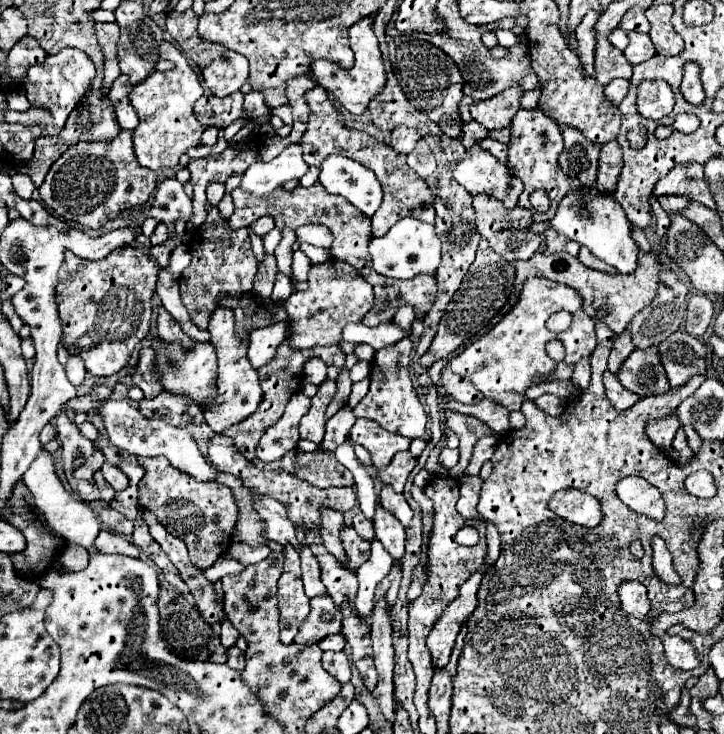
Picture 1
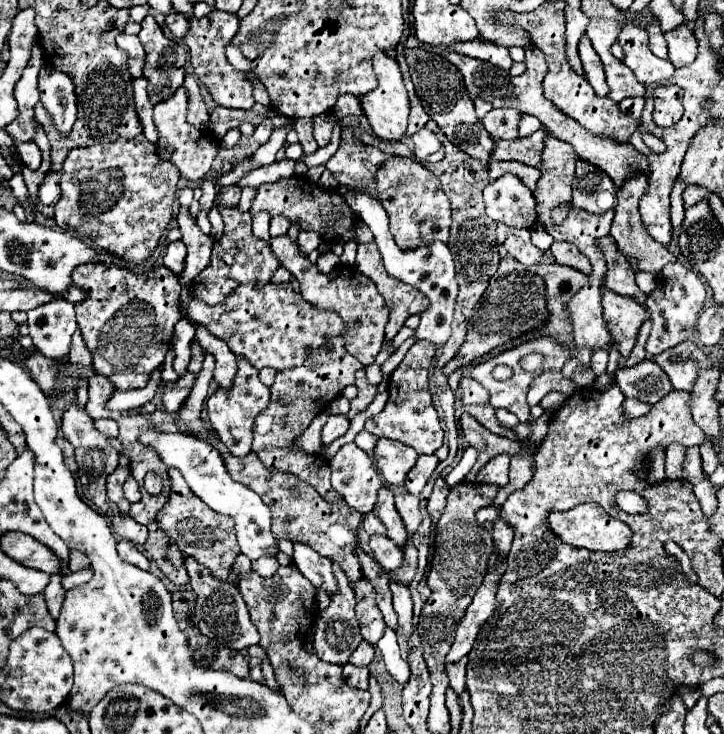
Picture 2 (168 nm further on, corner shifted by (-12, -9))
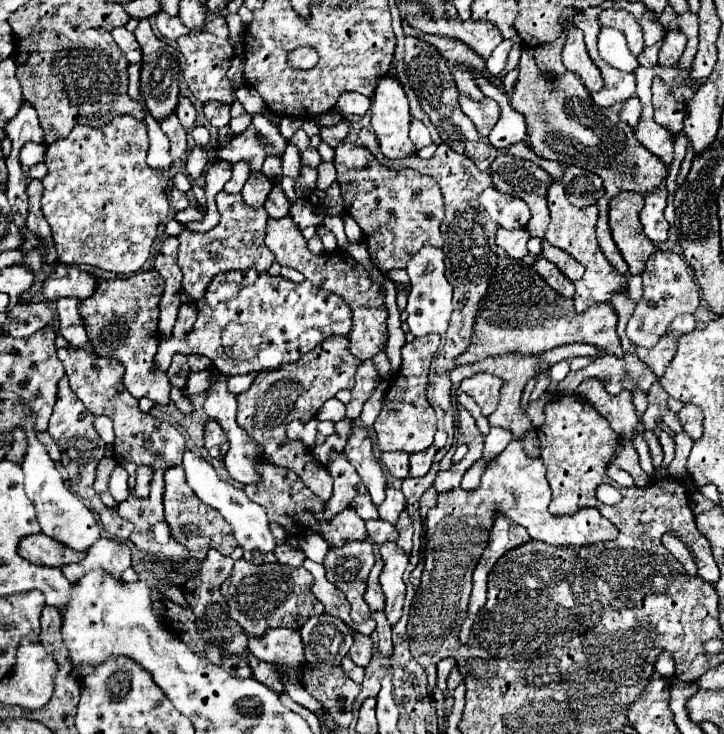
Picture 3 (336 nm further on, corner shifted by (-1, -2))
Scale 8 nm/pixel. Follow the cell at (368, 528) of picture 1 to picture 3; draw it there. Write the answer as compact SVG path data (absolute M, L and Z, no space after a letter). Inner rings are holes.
M361 494L361 496L357 496L353 502L351 502L351 508L363 518L363 520L371 520L371 518L379 518L379 514L377 514L377 508L373 506L373 502L371 502L371 498L369 498L369 494Z

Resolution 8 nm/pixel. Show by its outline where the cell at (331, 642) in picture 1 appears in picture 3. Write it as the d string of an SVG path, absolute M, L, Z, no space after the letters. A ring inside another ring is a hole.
M355 634L355 642L349 650L349 658L357 664L357 666L367 666L371 660L371 650L373 650L373 642L369 636L363 634Z

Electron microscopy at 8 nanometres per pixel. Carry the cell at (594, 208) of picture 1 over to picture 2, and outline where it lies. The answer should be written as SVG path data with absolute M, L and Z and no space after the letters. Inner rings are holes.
M642 271L636 273L636 283L642 289L642 293L646 293L646 295L650 295L656 289L656 277L648 275L648 273L642 273Z

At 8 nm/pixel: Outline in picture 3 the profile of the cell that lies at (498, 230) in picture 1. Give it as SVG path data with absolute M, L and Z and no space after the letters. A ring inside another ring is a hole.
M499 228L495 238L497 238L497 246L503 248L511 258L523 258L529 254L529 250L527 250L529 232L525 228L521 228L521 230Z

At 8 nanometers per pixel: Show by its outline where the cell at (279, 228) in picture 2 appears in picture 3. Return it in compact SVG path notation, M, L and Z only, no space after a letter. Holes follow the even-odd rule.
M275 184L273 190L271 190L271 194L269 194L269 198L267 198L267 202L265 202L265 210L267 210L269 218L279 220L279 218L283 218L283 216L289 214L289 208L291 208L291 204L289 204L285 192L281 190L279 184Z

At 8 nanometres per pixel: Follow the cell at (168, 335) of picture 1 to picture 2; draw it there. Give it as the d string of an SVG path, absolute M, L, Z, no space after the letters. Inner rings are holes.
M192 345L192 359L190 359L190 365L188 365L188 371L198 375L200 369L202 369L202 361L204 361L204 353L200 349L200 345Z

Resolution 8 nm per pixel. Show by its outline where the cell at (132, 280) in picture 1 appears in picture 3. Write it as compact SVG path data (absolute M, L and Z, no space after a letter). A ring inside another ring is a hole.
M143 270L129 278L105 280L97 278L97 290L93 298L81 300L81 318L85 322L85 332L95 354L101 358L117 358L125 366L123 384L135 398L151 398L153 402L167 404L169 398L169 378L153 370L153 356L159 344L159 300L165 282L157 270Z

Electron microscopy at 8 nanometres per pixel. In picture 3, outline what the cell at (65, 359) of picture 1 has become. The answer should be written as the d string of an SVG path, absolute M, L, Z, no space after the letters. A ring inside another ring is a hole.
M61 298L57 300L59 314L59 334L69 342L71 348L83 348L87 344L83 320L77 310L79 298Z

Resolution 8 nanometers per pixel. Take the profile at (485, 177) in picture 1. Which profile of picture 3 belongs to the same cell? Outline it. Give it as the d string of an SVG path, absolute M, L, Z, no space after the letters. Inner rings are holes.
M495 186L485 188L479 194L479 204L487 210L489 218L497 222L499 226L511 230L511 228L525 228L531 212L525 202L519 198L509 198L507 194L499 192Z

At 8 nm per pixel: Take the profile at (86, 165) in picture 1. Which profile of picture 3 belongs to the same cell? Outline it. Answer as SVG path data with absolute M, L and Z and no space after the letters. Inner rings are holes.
M117 116L113 122L109 122L105 128L89 128L89 126L75 126L73 132L67 138L61 138L57 142L53 142L47 152L45 152L45 164L49 168L49 174L43 178L43 198L41 198L41 210L45 220L49 222L51 230L53 230L53 244L57 250L57 260L63 264L91 264L97 266L101 270L109 270L115 272L119 276L127 276L127 274L135 274L145 260L149 258L149 248L157 236L157 226L167 218L169 212L169 198L167 198L167 188L169 188L169 172L157 172L151 166L147 166L145 162L145 152L147 152L147 130L145 130L145 122L143 120L135 120L131 116Z

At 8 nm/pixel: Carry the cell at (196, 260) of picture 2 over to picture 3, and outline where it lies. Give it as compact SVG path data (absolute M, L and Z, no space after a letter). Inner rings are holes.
M171 190L171 204L173 208L179 212L179 210L185 210L189 206L189 200L187 200L187 194L185 192L179 192L179 190Z

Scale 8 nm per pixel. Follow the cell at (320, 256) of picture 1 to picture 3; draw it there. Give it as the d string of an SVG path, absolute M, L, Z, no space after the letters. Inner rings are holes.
M396 269L390 271L388 277L394 281L395 287L397 288L396 303L401 310L407 305L407 296L410 288L408 274L405 269Z

